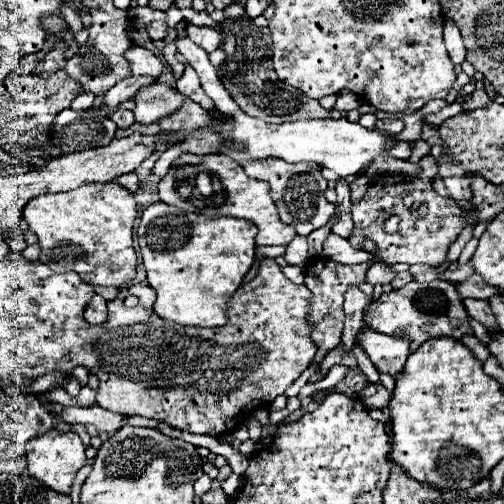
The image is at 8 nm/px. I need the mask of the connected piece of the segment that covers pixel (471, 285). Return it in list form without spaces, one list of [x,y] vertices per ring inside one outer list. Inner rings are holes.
[[[472,274],[468,280],[458,284],[458,292],[462,298],[482,298],[482,278],[478,274]]]

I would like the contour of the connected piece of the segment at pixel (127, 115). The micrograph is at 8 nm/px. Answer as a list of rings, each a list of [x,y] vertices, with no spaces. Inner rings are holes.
[[[116,110],[116,112],[110,116],[110,120],[112,120],[118,128],[122,128],[122,130],[134,124],[134,116],[132,116],[130,110]]]

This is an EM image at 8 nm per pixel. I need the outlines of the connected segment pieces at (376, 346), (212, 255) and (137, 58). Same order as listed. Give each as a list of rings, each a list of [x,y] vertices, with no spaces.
[[[364,328],[358,334],[358,342],[362,344],[364,352],[374,362],[374,366],[380,372],[386,372],[392,376],[396,376],[404,368],[406,358],[410,354],[408,338],[394,338],[368,328]]]
[[[164,202],[150,204],[144,210],[138,226],[138,244],[148,272],[148,284],[156,290],[156,302],[154,302],[156,316],[168,322],[176,322],[180,326],[202,326],[202,328],[224,326],[228,322],[226,314],[228,302],[252,266],[256,254],[254,238],[256,238],[256,226],[248,220],[238,220],[230,216],[204,218],[198,214],[184,212],[176,206],[168,206]]]
[[[134,44],[132,50],[128,50],[124,56],[126,56],[126,60],[130,62],[130,68],[132,68],[132,74],[134,74],[134,76],[146,74],[146,76],[158,78],[158,76],[166,70],[166,60],[164,60],[164,56],[157,57],[150,50],[136,44]]]

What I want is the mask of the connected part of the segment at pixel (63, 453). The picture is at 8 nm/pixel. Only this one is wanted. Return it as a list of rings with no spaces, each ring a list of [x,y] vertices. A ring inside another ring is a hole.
[[[52,428],[48,430],[48,434],[42,434],[40,438],[32,438],[24,448],[28,474],[38,482],[44,482],[44,486],[52,488],[54,492],[62,492],[62,494],[70,494],[70,486],[76,472],[88,462],[84,454],[86,448],[76,432],[60,432]]]

